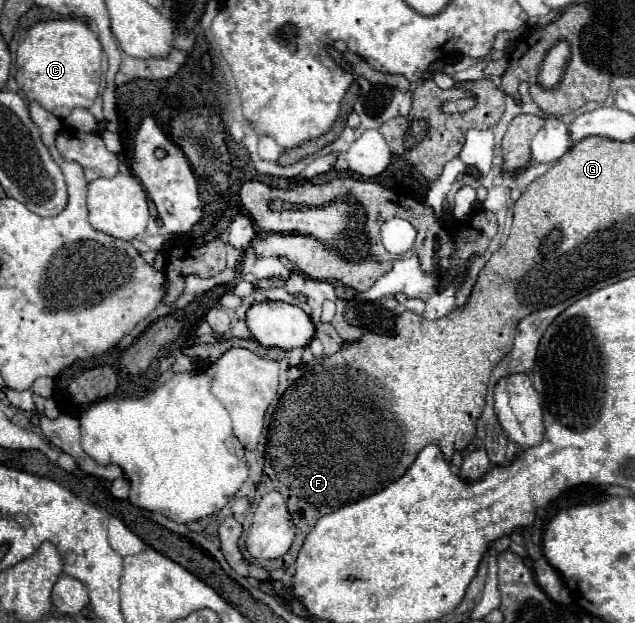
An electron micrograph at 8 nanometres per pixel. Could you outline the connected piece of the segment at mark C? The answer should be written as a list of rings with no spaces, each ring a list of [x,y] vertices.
[[[82,20],[38,22],[16,52],[16,82],[30,102],[38,102],[58,118],[66,118],[76,106],[90,108],[100,88],[102,46]]]

